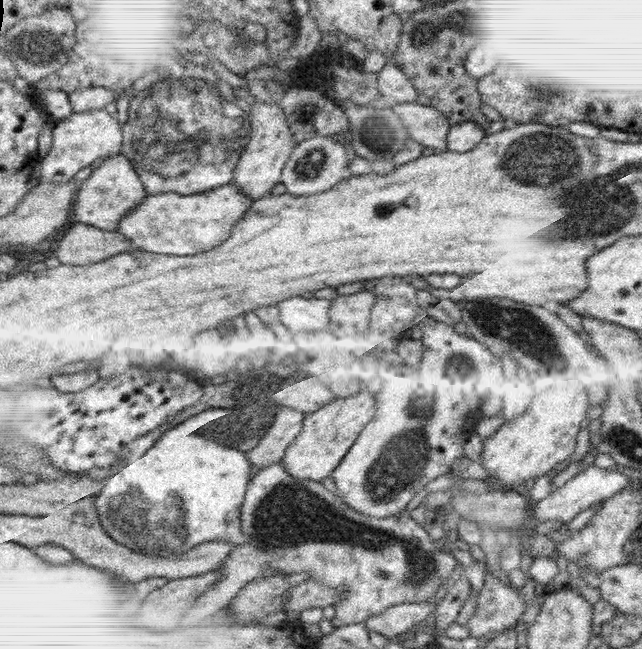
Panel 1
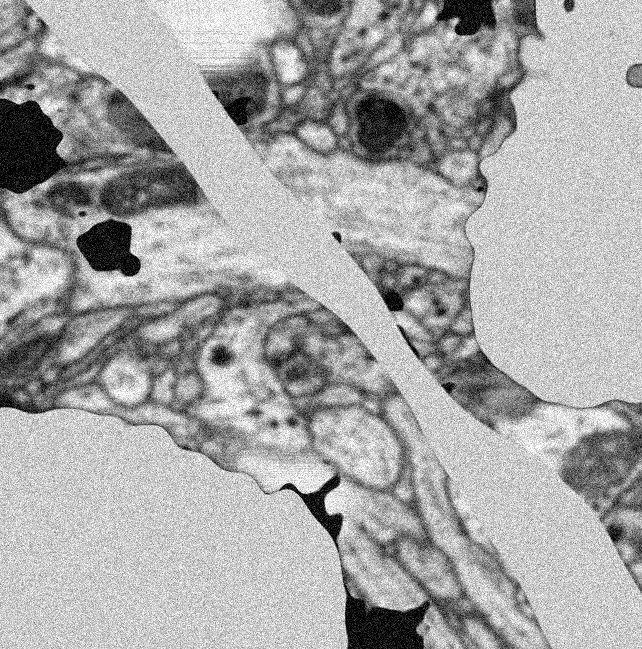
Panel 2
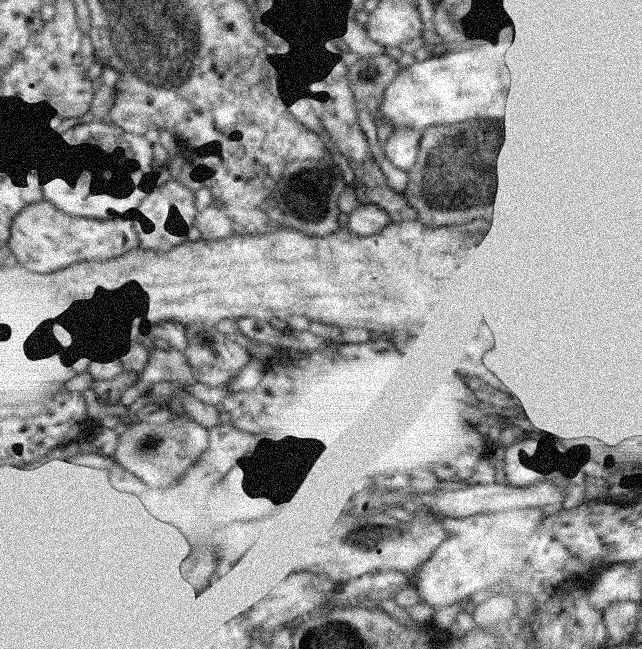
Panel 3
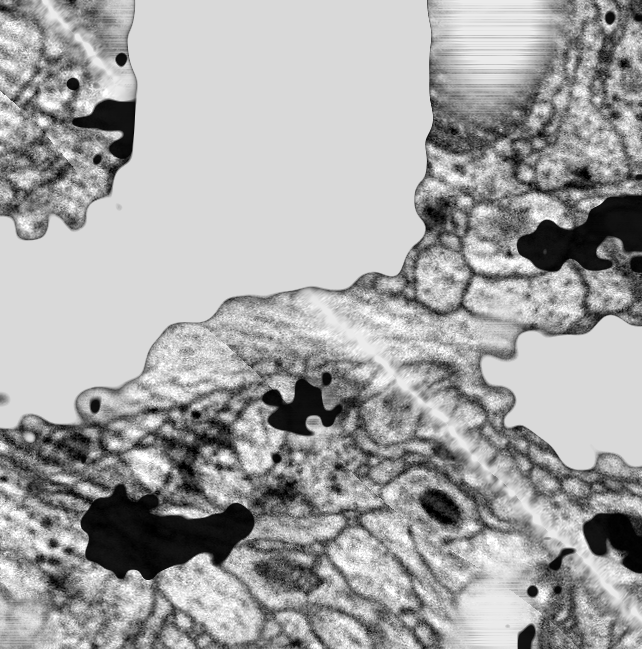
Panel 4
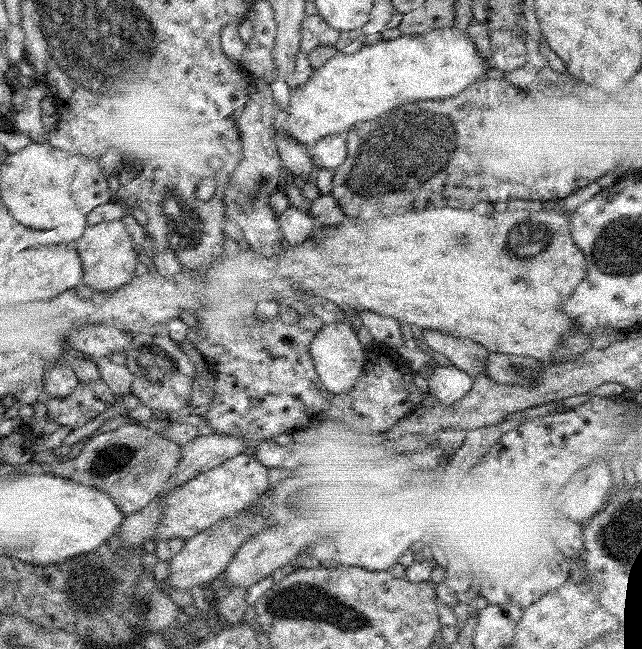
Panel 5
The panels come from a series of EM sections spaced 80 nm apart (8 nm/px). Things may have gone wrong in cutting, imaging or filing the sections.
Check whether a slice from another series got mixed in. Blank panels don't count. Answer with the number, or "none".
none

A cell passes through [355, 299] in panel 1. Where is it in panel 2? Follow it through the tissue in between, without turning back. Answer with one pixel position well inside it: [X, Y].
[437, 307]

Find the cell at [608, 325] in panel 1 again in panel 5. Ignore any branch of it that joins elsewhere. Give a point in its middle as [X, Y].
[469, 357]

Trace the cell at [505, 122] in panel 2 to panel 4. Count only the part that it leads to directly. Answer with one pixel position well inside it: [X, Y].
[442, 280]

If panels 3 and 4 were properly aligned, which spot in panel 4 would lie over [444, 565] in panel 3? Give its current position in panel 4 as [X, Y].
[228, 596]

